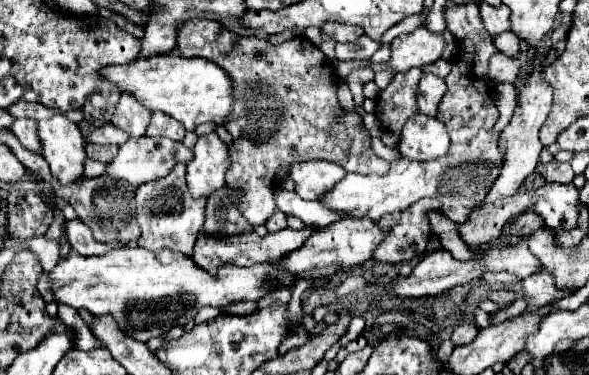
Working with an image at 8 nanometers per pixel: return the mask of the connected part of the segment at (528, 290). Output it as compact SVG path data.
M543 270L527 276L523 280L523 296L527 298L527 308L525 312L533 312L541 306L545 306L547 302L551 300L557 300L557 298L563 298L563 296L569 296L571 292L565 292L565 290L557 290L553 286L553 278L549 278L549 274L545 274Z

